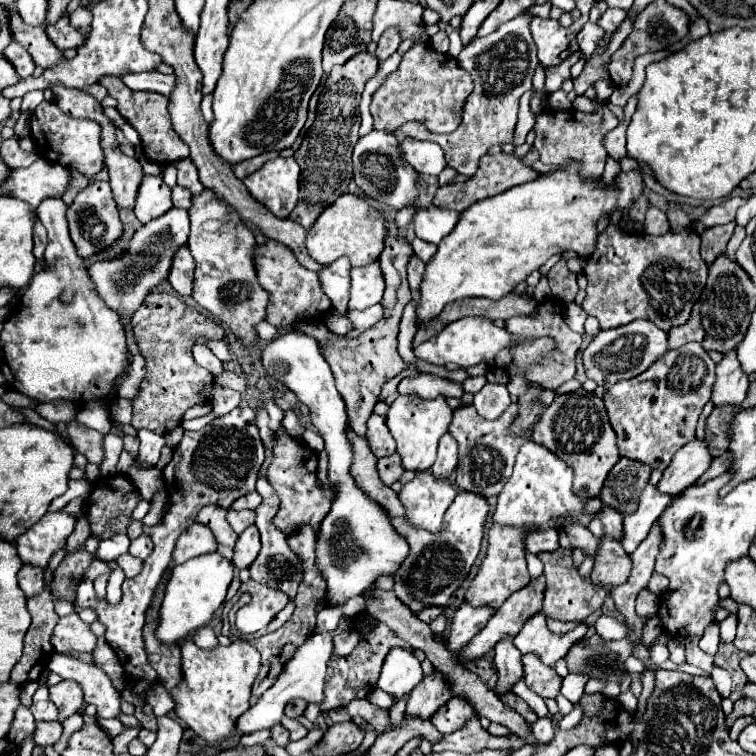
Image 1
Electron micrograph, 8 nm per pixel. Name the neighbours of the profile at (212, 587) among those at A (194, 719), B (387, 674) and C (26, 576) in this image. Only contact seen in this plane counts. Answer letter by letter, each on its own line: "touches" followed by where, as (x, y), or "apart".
A: touches (183, 641)
B: apart
C: apart

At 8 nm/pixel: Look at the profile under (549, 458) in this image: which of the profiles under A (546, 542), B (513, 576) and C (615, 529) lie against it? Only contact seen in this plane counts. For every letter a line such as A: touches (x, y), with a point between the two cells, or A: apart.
A: touches (543, 530)
B: touches (509, 526)
C: touches (593, 518)

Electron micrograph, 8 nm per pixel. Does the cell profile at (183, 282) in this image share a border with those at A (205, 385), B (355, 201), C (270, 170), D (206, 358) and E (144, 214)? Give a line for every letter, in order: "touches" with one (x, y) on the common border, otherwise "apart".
A: touches (177, 294)
B: apart
C: apart
D: apart
E: apart

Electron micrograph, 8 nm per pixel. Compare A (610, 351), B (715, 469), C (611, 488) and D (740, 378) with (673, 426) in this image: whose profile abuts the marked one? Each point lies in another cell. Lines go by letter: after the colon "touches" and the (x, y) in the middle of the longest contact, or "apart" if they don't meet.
A: touches (641, 372)
B: apart
C: touches (638, 461)
D: touches (714, 382)

